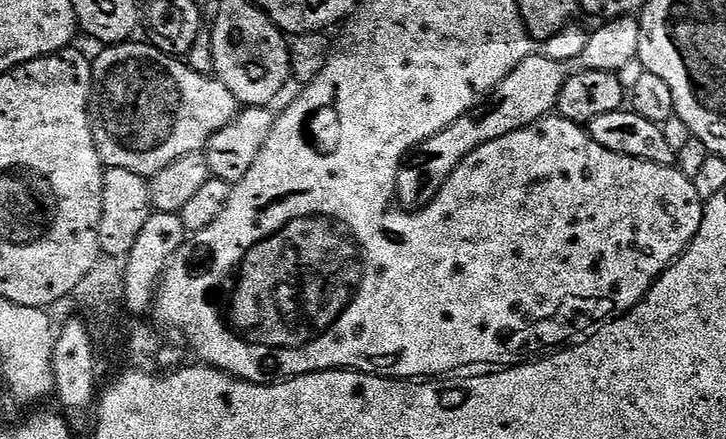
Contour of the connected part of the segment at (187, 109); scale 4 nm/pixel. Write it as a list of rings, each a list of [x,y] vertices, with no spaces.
[[[151,42],[136,43],[105,47],[104,53],[92,60],[90,115],[94,142],[105,169],[121,168],[151,178],[178,158],[205,151],[212,136],[235,119],[242,105],[217,78],[198,74],[183,59],[168,56]]]

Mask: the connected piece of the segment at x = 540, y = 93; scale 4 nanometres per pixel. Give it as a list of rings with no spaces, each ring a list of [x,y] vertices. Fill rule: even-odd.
[[[543,54],[527,56],[476,107],[466,114],[457,116],[438,134],[426,137],[421,144],[417,144],[404,157],[396,175],[396,198],[401,208],[407,208],[409,212],[419,212],[438,195],[442,185],[453,179],[455,168],[474,150],[498,138],[506,138],[506,134],[514,134],[526,126],[541,123],[547,117],[544,115],[555,109],[562,94],[562,86],[570,75],[568,67],[565,61],[555,60]]]

